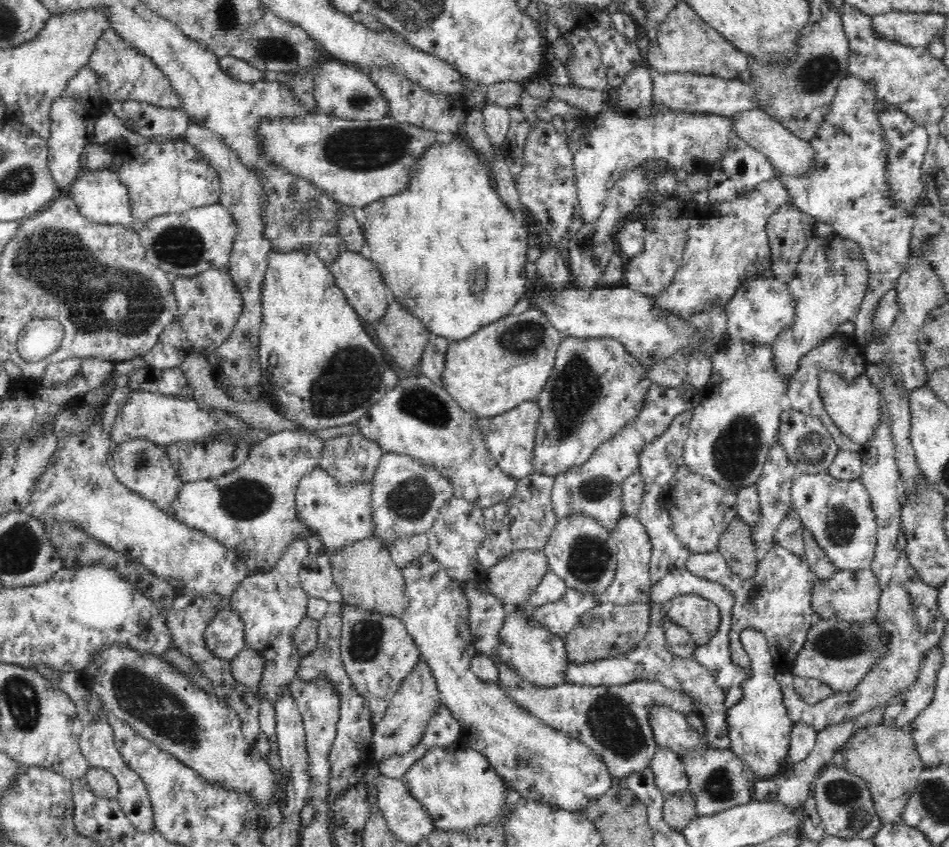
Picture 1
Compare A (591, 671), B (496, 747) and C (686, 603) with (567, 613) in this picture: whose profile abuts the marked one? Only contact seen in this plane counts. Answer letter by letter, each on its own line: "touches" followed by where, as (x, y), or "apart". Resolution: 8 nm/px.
A: apart
B: apart
C: apart

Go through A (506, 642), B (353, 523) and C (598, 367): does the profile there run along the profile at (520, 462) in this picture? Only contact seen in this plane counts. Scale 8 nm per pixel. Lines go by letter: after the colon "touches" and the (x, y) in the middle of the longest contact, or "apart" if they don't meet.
A: apart
B: apart
C: touches (535, 433)

